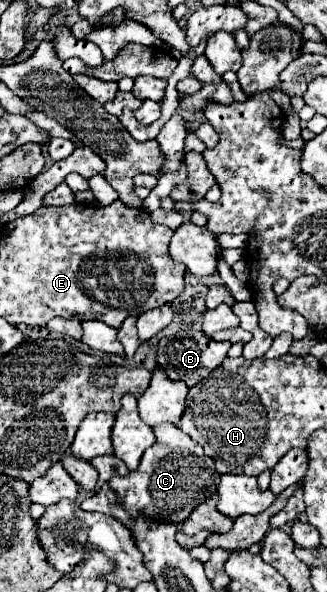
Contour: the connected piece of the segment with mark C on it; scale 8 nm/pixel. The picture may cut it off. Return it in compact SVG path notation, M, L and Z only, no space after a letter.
M160 423L154 427L154 435L156 443L142 455L138 471L124 477L114 475L114 479L110 479L110 487L120 495L120 503L132 517L142 511L152 519L182 523L198 503L216 491L220 475L216 473L212 459L204 455L202 447L176 425Z

